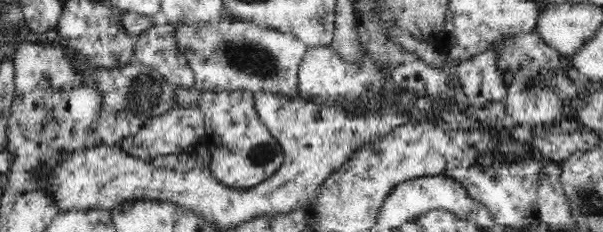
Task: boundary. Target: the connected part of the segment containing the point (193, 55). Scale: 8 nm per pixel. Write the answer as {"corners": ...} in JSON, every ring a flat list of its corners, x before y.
{"corners":[[240,18,209,22,204,26,175,25,175,41,194,71,194,86,205,90,249,90,255,93,281,94,286,97,298,95,298,69,308,47,292,32,258,26,255,22]]}

